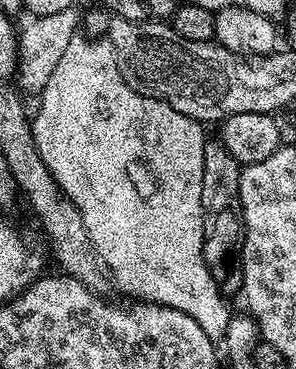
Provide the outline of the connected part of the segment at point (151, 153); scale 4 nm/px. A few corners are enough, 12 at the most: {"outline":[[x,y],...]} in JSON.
{"outline":[[74,34],[31,120],[98,261],[224,341],[202,121]]}

